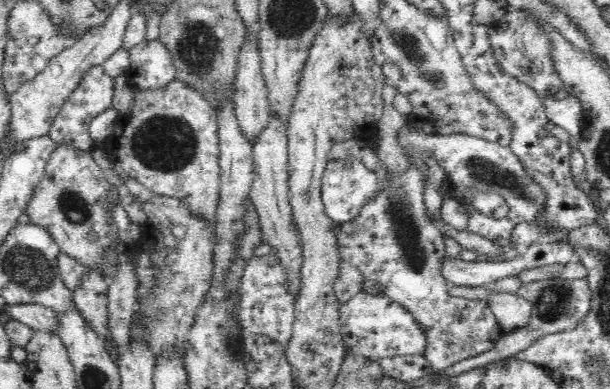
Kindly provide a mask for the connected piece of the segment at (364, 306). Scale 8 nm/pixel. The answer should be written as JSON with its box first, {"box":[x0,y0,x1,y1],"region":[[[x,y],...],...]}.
{"box":[339,291,426,359],"region":[[[361,291],[339,307],[339,324],[347,353],[370,359],[394,358],[400,355],[423,355],[426,351],[426,334],[413,315],[386,295],[370,295]]]}

